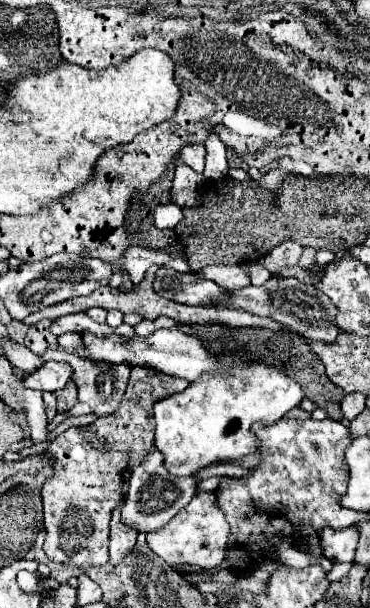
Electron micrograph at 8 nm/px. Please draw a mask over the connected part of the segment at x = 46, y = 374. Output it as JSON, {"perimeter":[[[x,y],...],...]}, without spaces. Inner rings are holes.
{"perimeter":[[[45,362],[39,370],[25,376],[25,388],[37,388],[43,392],[61,390],[71,378],[71,366],[67,362]]]}

